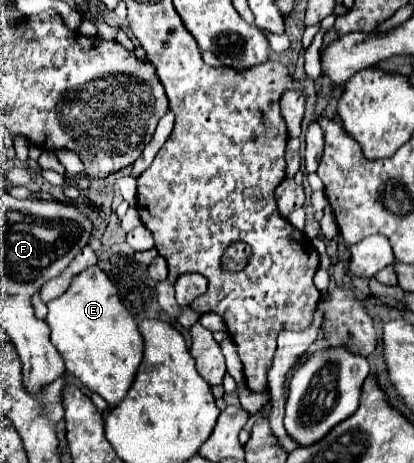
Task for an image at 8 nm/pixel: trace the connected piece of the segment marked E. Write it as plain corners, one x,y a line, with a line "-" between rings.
95,265
77,275
71,287
61,297
49,301
47,307
51,341
61,353
67,371
89,391
101,395
109,409
117,407
125,399
143,359
143,337
133,315
121,303
115,285

